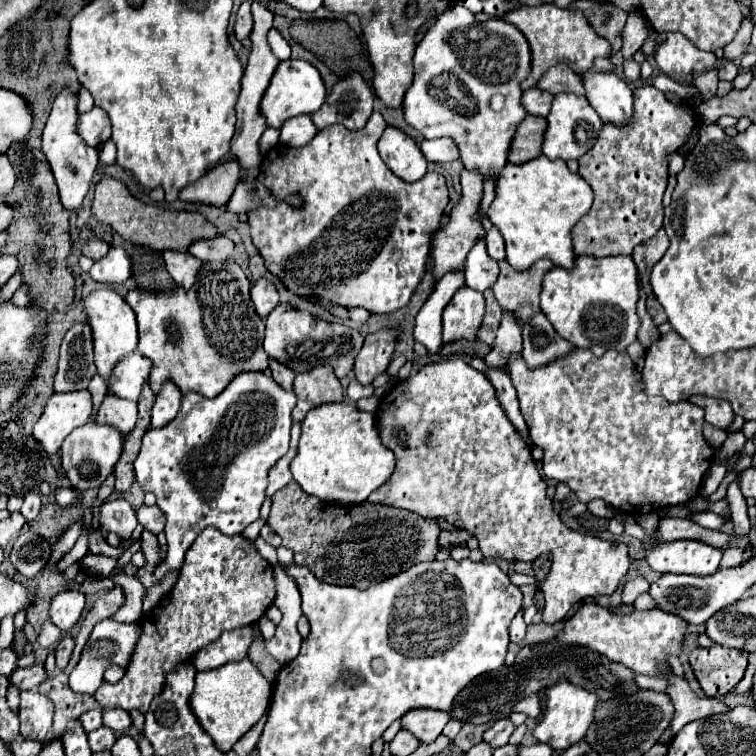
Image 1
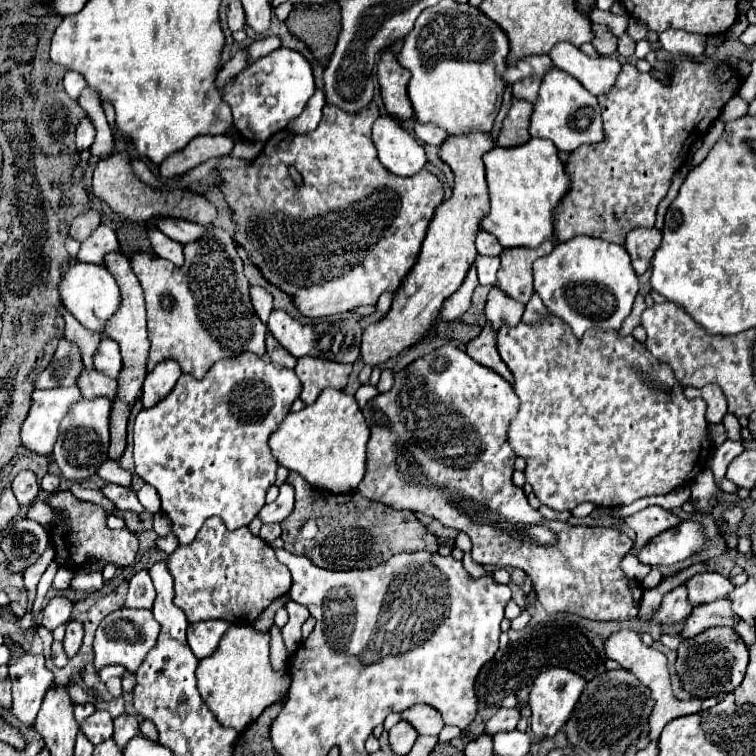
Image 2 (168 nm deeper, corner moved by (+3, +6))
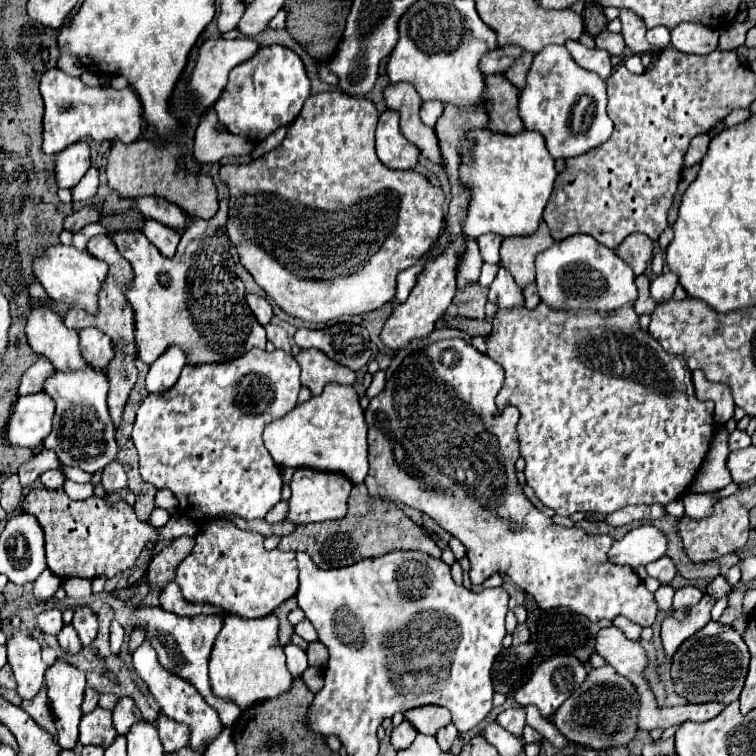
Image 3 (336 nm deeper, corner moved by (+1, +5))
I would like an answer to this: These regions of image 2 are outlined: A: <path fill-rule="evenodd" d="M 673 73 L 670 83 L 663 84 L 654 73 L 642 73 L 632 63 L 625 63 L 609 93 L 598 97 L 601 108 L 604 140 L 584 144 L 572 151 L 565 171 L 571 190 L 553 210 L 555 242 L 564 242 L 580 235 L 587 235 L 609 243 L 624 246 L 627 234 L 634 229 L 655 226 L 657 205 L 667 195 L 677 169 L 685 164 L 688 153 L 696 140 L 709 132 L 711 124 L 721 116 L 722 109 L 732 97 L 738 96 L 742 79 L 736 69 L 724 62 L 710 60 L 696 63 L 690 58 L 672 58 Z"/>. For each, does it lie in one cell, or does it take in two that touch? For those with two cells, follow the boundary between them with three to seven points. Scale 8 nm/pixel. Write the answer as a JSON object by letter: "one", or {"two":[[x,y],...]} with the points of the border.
{"A":"one"}

